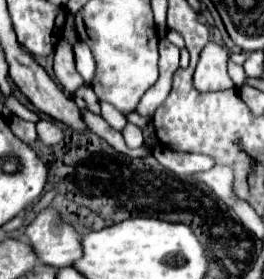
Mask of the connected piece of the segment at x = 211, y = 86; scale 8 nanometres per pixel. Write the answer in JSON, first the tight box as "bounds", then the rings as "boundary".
{"bounds":[194,43,234,91],"boundary":[[[208,43],[200,55],[200,61],[194,73],[196,89],[198,91],[220,91],[220,89],[234,87],[226,71],[228,59],[230,59],[230,53],[222,45]]]}

